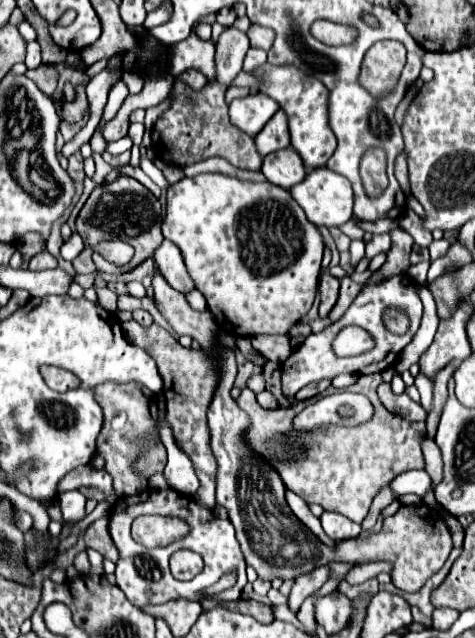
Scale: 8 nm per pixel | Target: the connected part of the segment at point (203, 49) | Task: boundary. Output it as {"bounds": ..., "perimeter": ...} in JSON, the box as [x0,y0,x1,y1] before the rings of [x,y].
{"bounds":[170,33,214,79],"perimeter":[[[196,33],[172,47],[170,73],[176,75],[190,67],[202,71],[208,79],[214,75],[214,45],[212,41],[200,41]]]}

